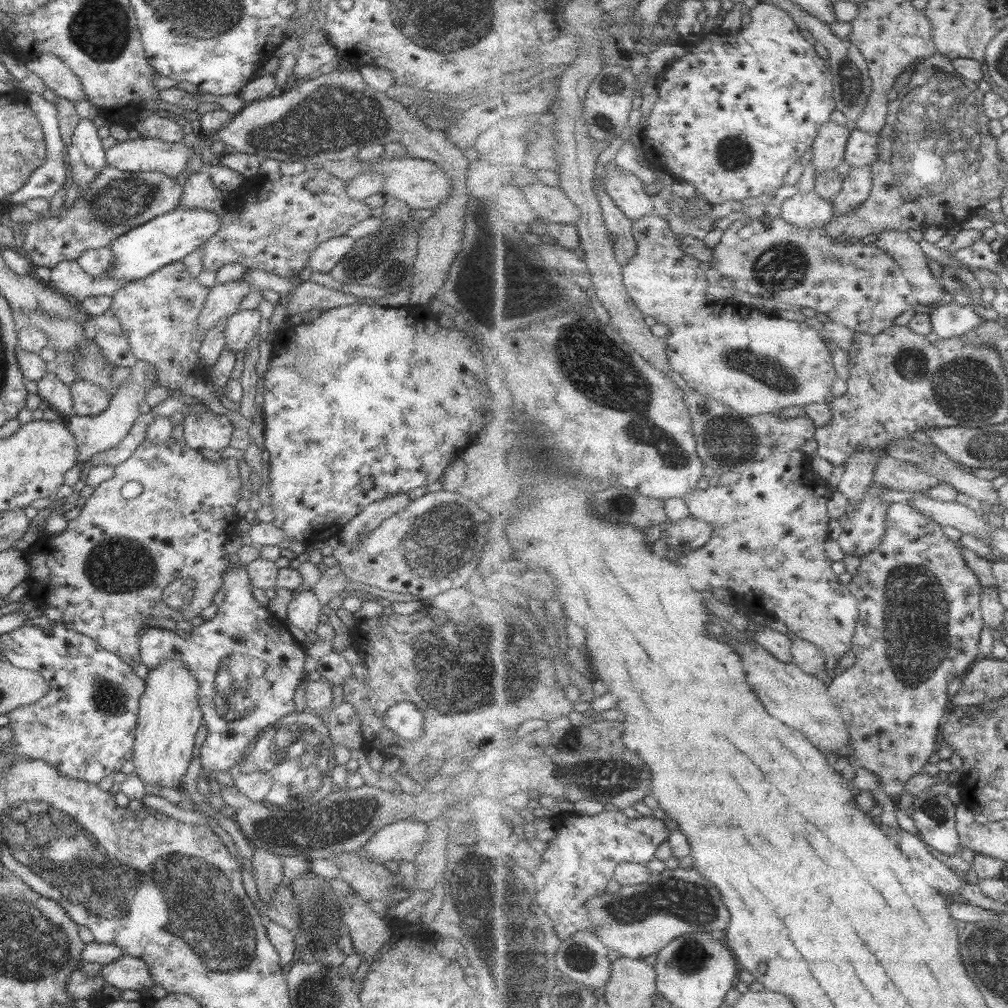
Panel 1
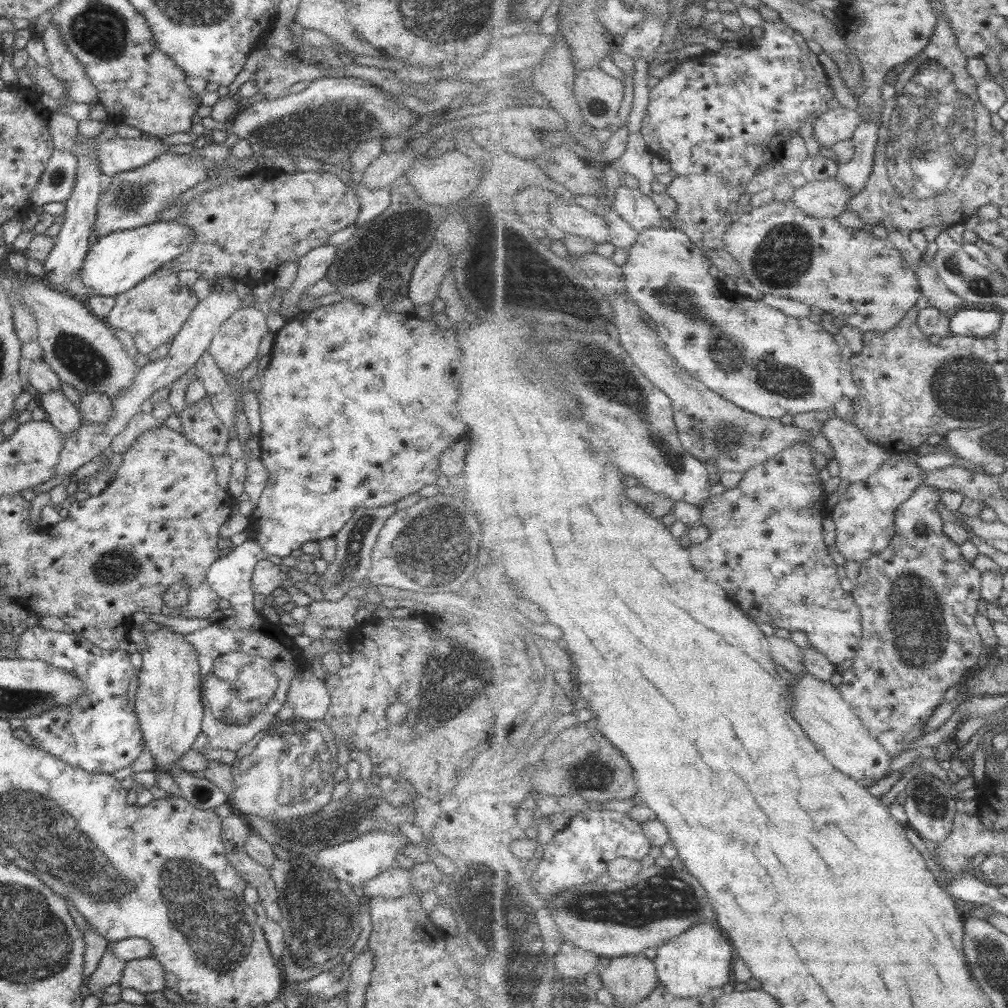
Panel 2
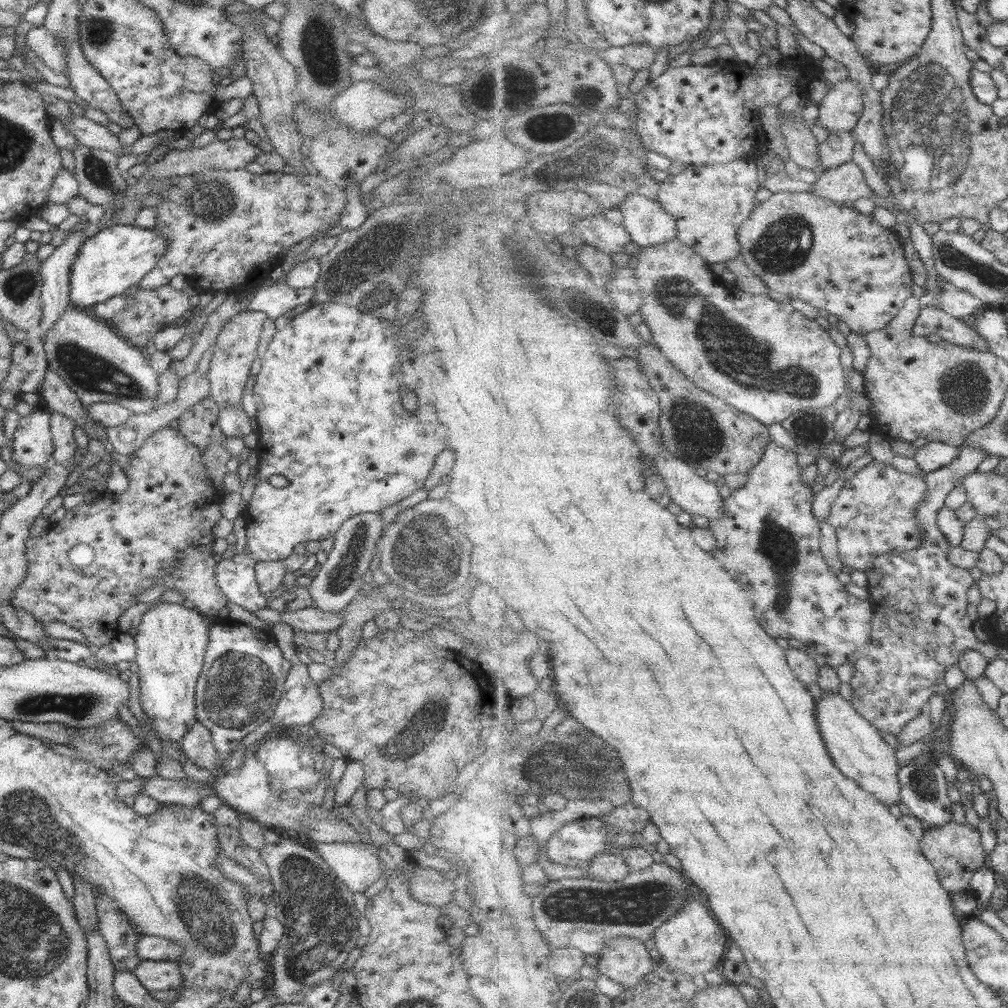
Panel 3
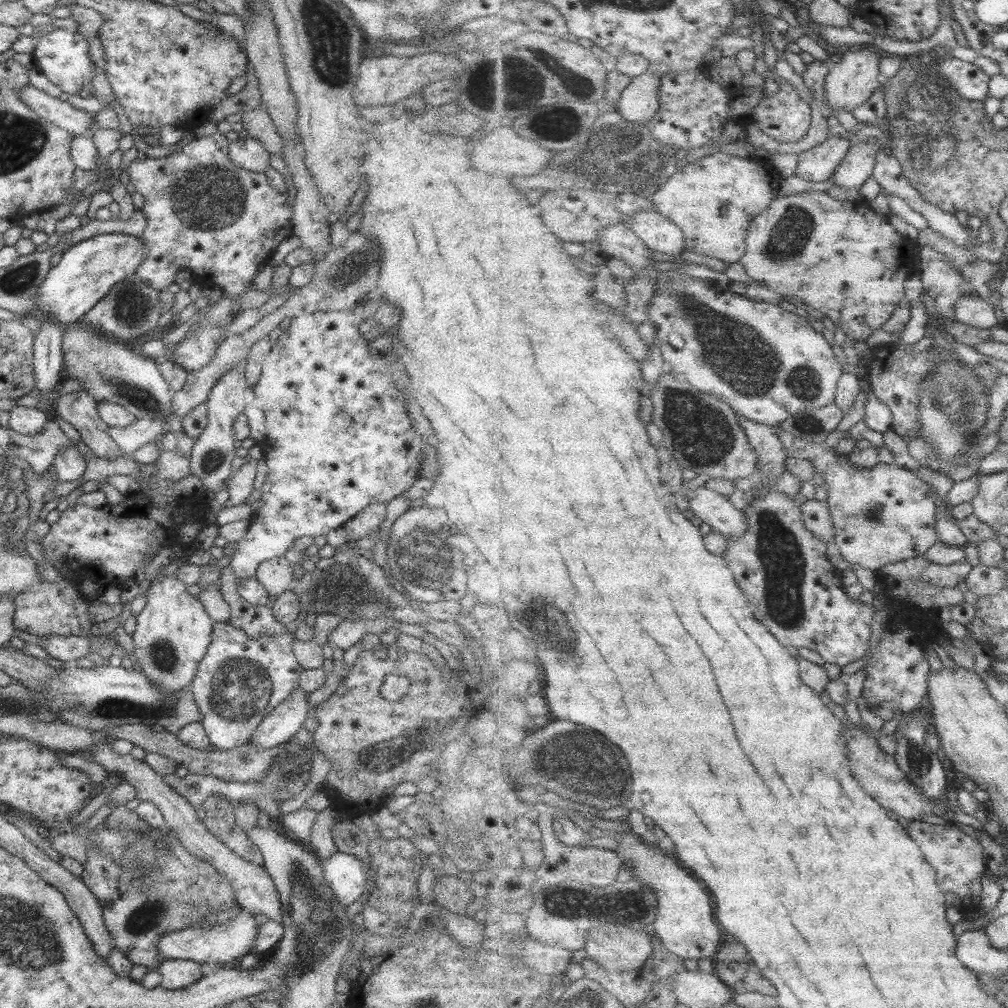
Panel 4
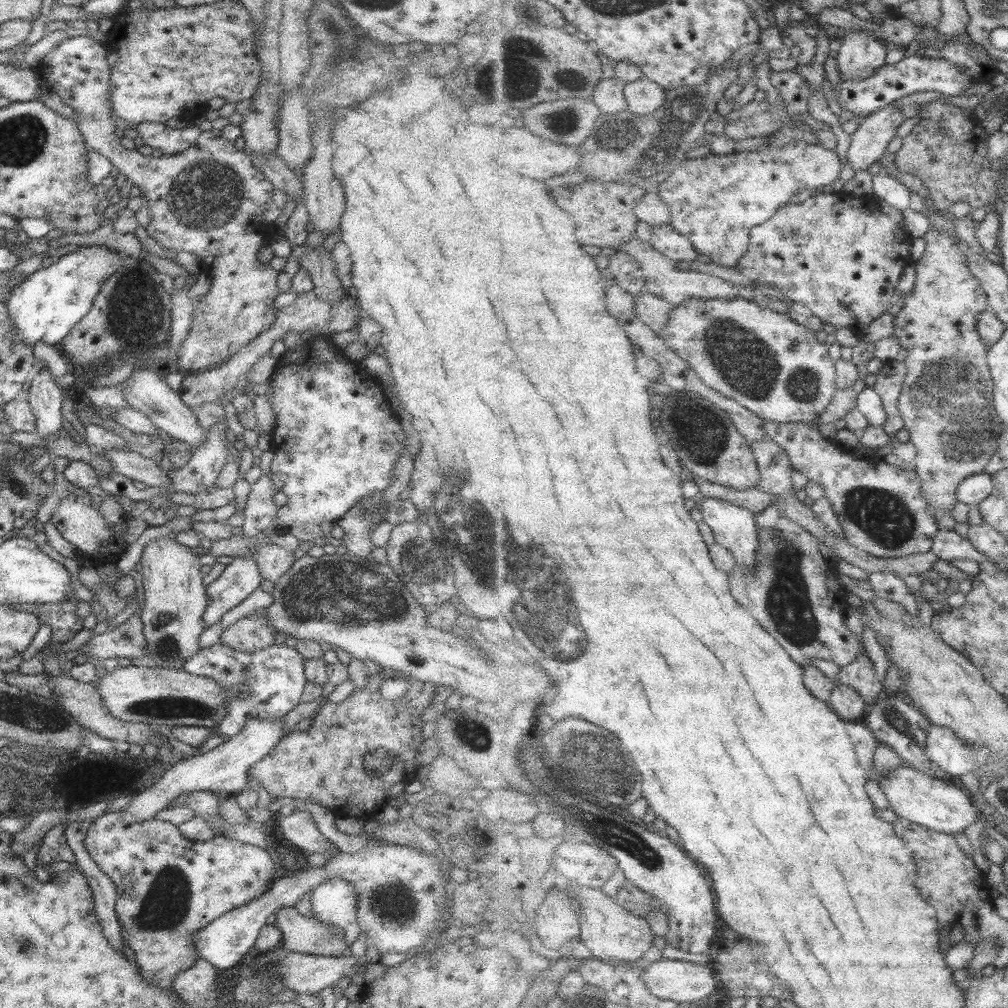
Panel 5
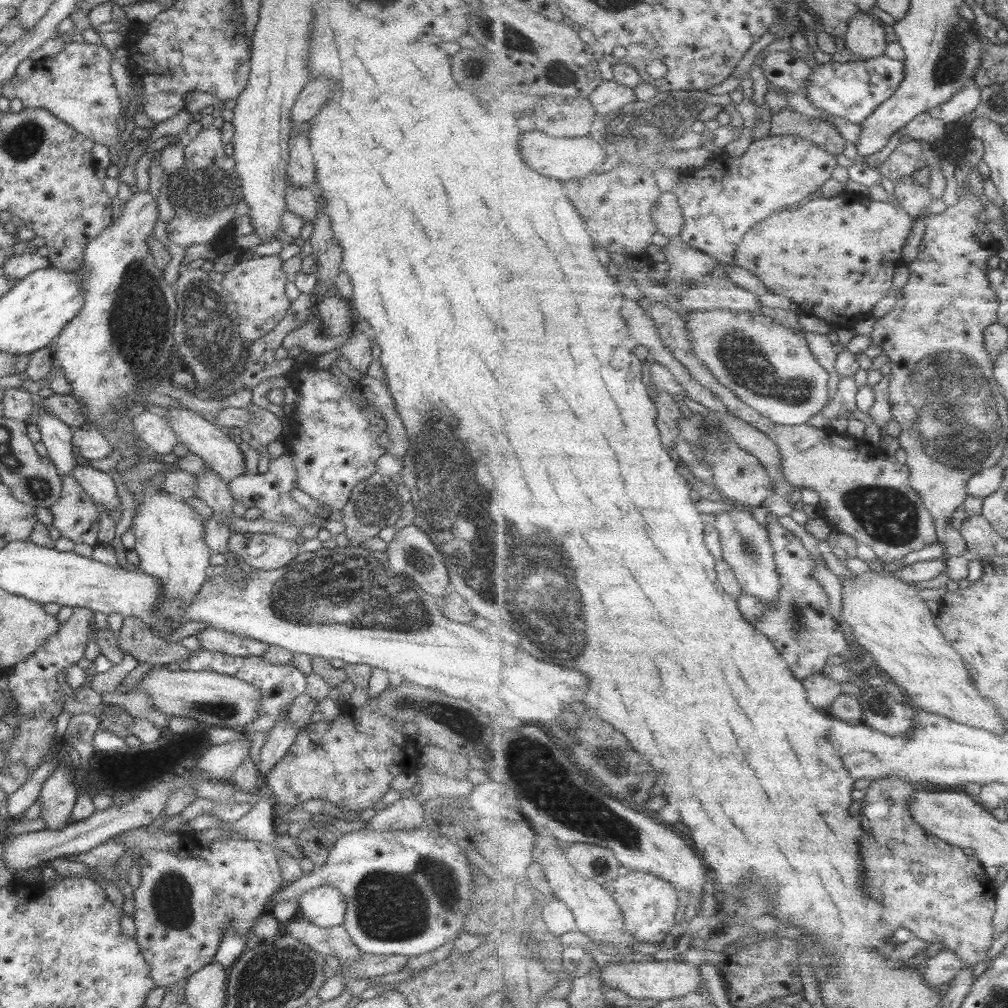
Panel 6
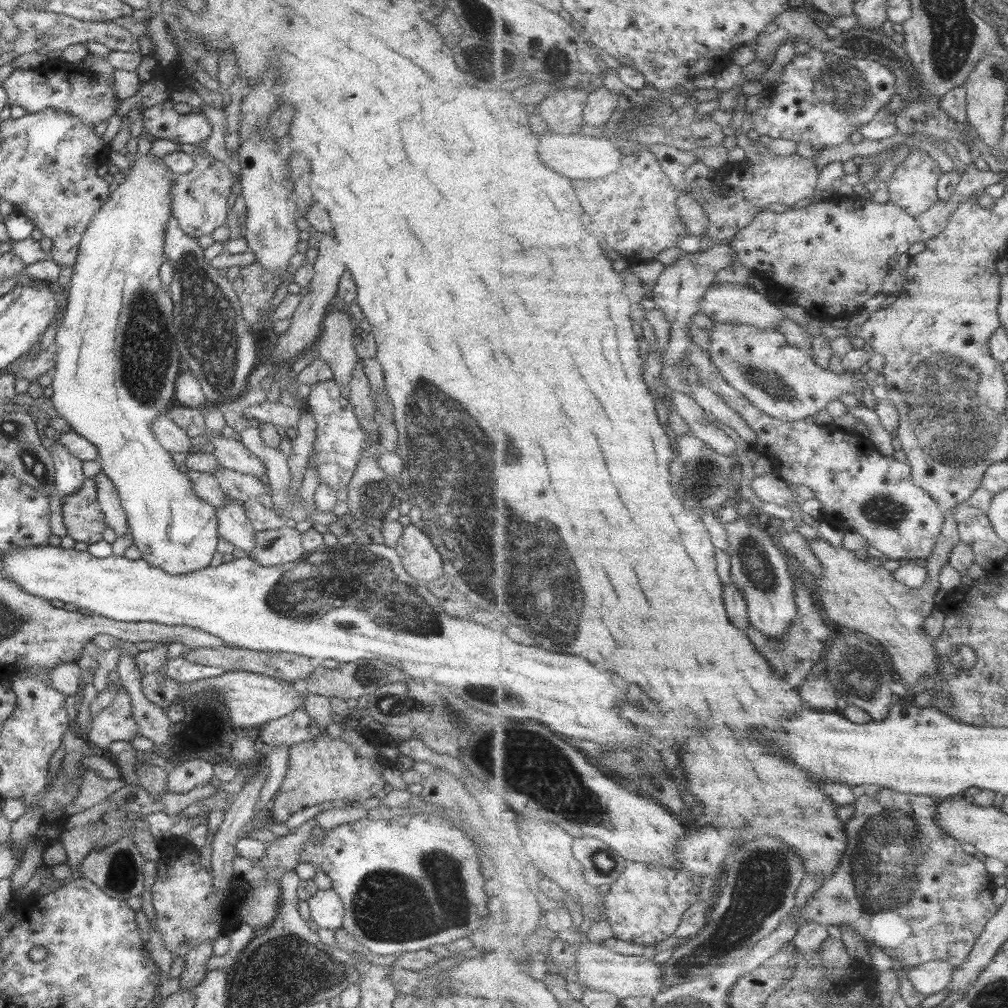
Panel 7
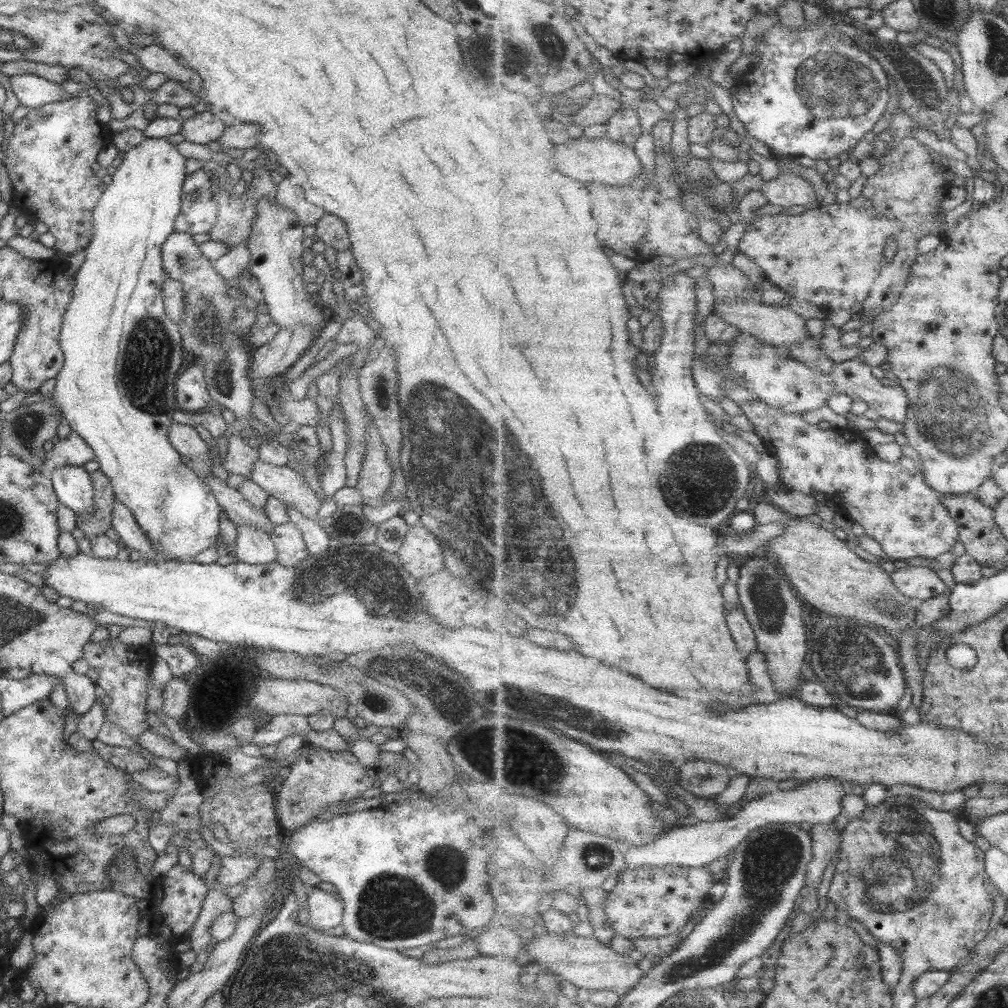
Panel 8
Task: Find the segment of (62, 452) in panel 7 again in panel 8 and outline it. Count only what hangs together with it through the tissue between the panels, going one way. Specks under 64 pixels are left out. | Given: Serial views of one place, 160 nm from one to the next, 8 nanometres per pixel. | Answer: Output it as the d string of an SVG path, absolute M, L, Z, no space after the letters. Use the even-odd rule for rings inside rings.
M61 466L47 475L59 503L75 514L88 517L92 511L90 474L79 466Z

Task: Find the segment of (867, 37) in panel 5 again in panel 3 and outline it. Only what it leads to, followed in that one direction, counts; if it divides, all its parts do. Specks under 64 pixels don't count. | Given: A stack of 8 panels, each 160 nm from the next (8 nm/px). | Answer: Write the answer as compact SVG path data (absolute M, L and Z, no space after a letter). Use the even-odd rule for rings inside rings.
M851 77L838 82L826 94L826 97L819 104L820 124L830 133L845 130L852 133L856 129L862 114L864 113L863 91L857 81Z

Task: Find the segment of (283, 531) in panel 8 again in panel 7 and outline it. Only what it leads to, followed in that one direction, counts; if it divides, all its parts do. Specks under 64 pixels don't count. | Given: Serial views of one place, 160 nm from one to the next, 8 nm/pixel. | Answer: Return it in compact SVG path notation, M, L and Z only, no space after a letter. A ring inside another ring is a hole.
M294 527L255 531L255 548L250 558L261 566L273 566L298 560L308 551L302 547L303 535Z

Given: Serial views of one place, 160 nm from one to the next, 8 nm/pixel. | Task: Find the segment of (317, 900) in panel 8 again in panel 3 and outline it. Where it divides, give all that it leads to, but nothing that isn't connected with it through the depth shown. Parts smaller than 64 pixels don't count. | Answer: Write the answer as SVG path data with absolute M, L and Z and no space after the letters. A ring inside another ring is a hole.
M368 840L361 843L317 843L313 851L353 894L363 893L384 871L379 864L377 849L368 845Z

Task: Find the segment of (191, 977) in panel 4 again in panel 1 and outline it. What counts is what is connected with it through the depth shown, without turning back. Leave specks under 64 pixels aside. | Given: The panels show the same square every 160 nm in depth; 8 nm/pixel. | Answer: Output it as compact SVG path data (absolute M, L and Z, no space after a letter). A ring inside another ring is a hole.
M126 955L103 965L99 973L106 985L119 990L129 989L139 992L153 985L147 965L140 959Z

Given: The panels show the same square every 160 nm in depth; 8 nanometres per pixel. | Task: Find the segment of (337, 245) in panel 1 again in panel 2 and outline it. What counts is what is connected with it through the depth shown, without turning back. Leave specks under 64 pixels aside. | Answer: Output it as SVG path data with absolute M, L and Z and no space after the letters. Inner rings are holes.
M328 244L321 245L297 260L298 269L295 280L291 283L289 289L278 292L282 297L281 308L287 308L291 316L299 311L297 304L300 294L315 285L317 280L326 276L337 247Z

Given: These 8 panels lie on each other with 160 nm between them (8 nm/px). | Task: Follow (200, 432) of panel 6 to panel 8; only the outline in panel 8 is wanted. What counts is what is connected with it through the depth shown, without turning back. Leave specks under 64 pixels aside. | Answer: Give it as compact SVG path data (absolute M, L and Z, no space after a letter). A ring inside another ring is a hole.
M258 458L251 464L249 480L279 502L295 507L304 517L313 520L321 502L304 481L303 474L287 466L273 466L261 461Z

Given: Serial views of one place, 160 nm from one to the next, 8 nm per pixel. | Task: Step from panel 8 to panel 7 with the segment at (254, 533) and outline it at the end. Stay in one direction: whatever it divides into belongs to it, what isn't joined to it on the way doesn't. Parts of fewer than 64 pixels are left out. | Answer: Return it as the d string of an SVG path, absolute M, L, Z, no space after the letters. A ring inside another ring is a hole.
M225 499L222 507L214 511L219 539L227 541L235 549L243 550L249 557L255 548L255 538L253 538L255 530L250 525L241 504L233 499Z

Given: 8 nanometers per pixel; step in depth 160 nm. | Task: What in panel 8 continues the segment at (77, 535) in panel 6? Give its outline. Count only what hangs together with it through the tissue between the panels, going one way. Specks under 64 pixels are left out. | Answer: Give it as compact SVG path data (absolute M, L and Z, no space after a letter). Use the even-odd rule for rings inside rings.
M99 470L91 472L93 486L92 511L88 517L76 514L75 527L83 532L83 537L90 542L104 536L110 527L111 505L115 501L109 480Z

